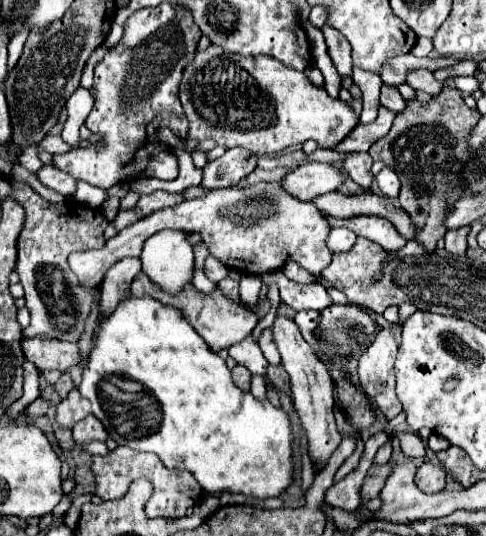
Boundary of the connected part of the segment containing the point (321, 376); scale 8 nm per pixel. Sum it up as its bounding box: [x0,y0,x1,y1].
[273,316,341,474]

